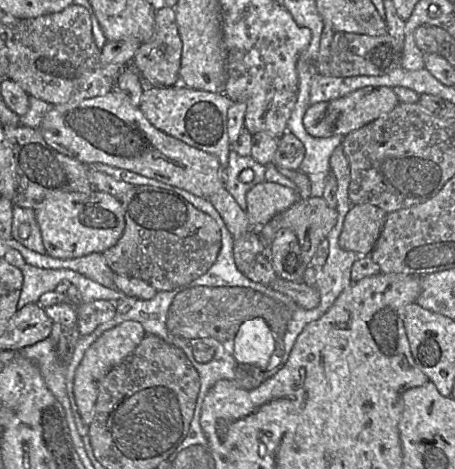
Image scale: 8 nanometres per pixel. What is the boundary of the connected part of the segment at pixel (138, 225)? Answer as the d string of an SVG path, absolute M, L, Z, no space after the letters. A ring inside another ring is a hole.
M134 186L121 198L125 227L118 242L102 253L117 274L145 281L157 292L172 291L205 274L221 248L216 221L183 197L152 186Z

